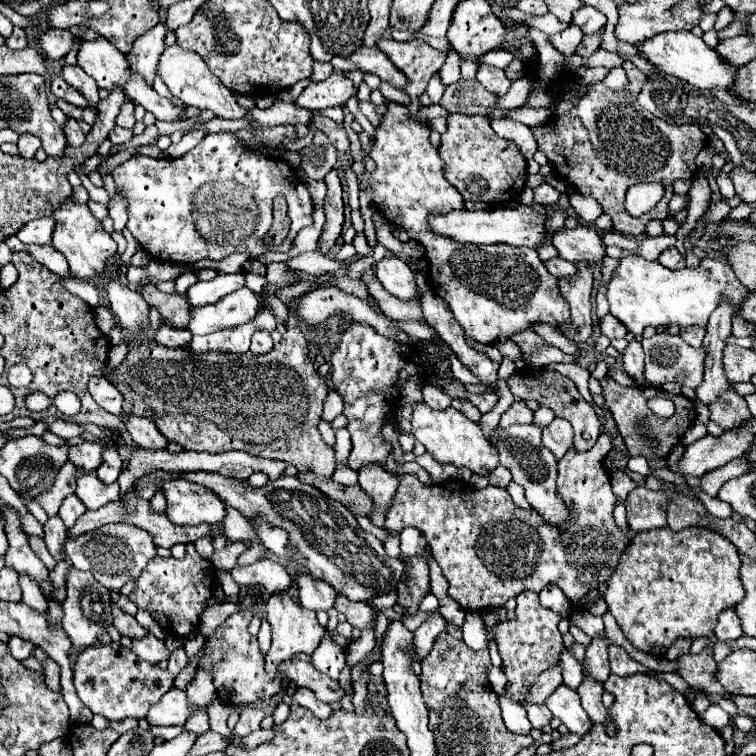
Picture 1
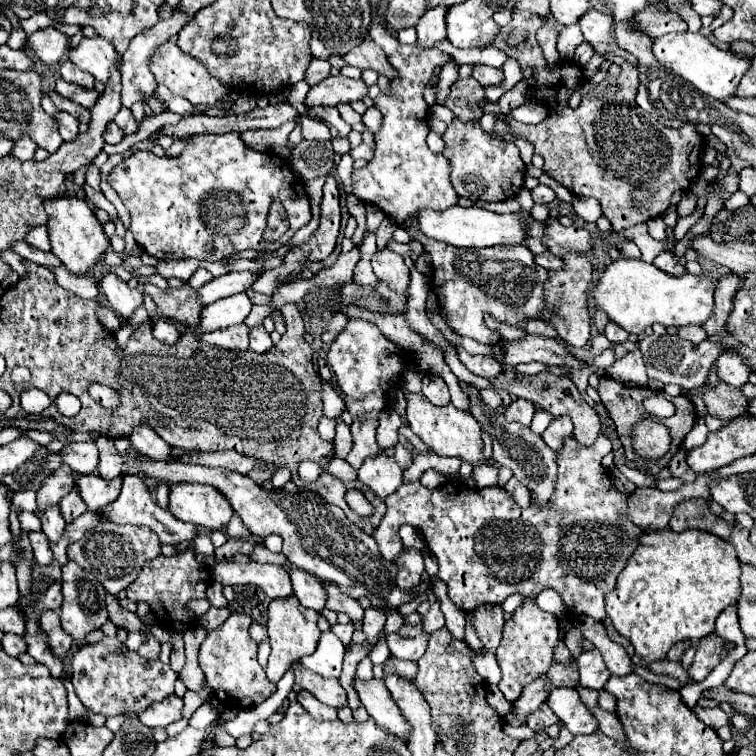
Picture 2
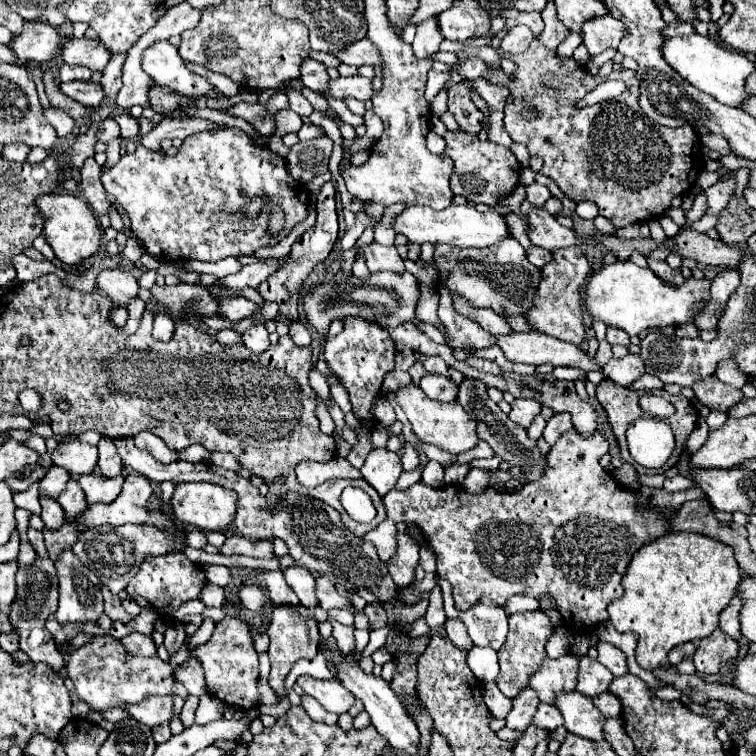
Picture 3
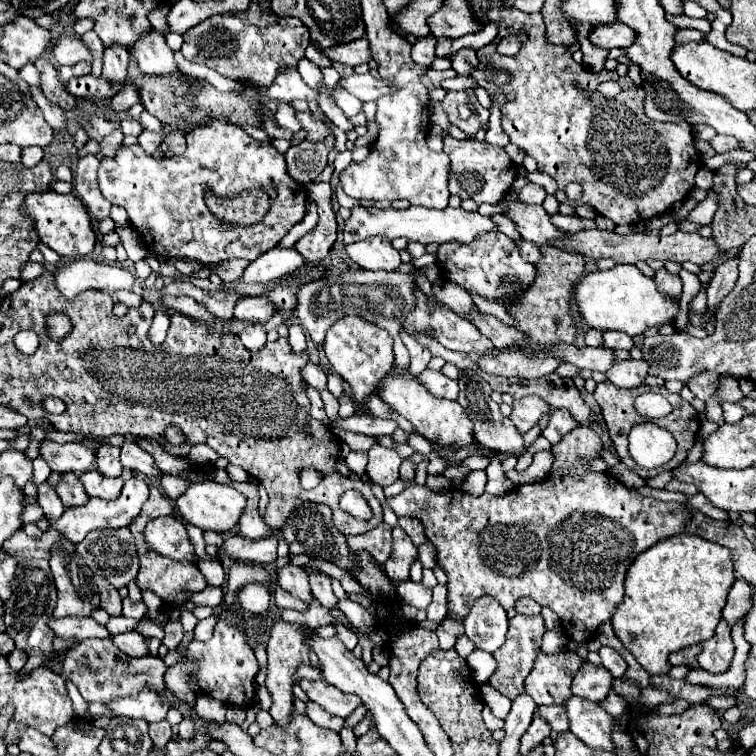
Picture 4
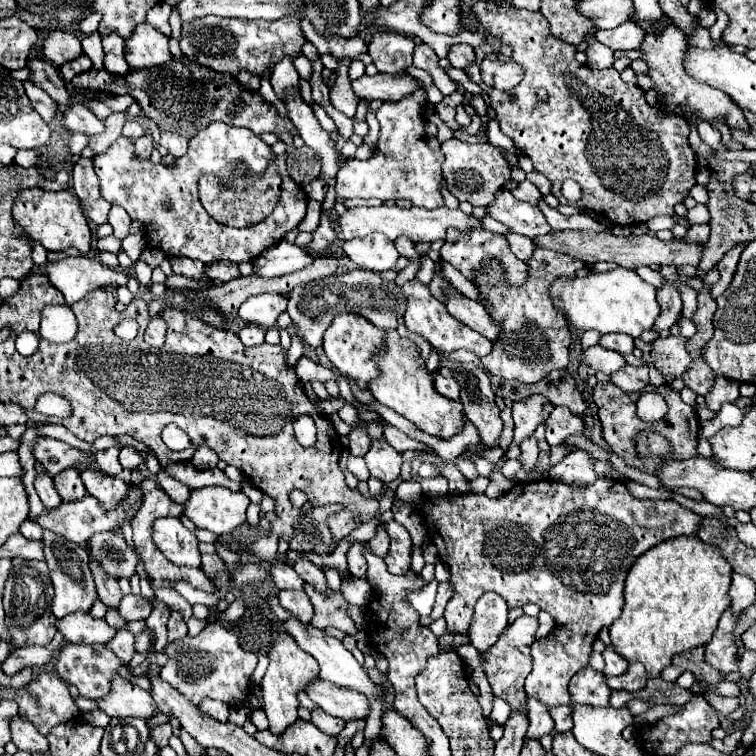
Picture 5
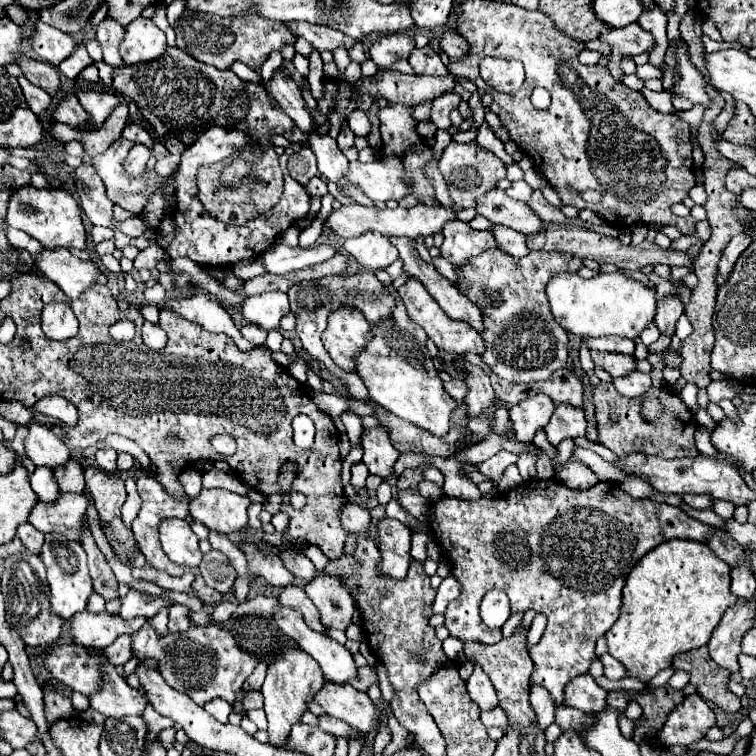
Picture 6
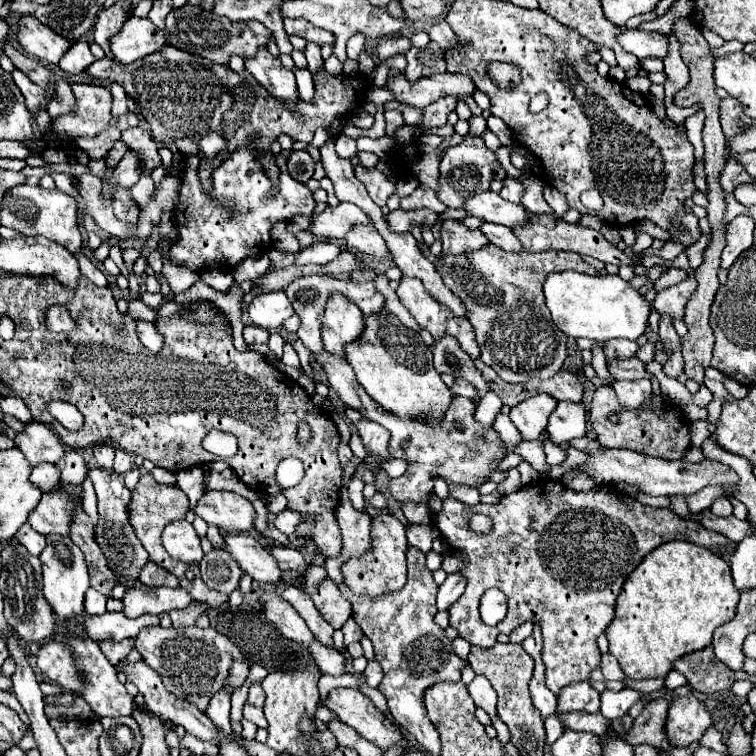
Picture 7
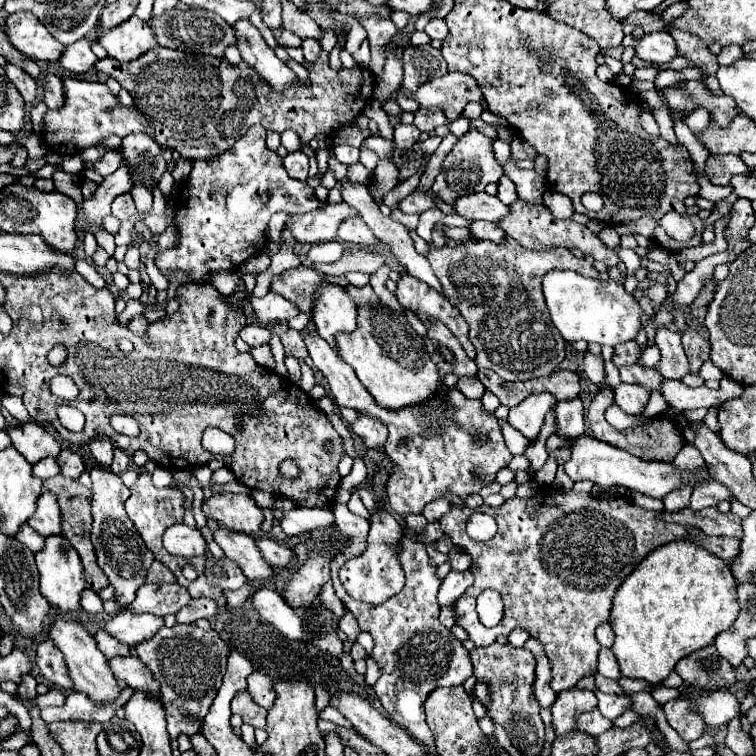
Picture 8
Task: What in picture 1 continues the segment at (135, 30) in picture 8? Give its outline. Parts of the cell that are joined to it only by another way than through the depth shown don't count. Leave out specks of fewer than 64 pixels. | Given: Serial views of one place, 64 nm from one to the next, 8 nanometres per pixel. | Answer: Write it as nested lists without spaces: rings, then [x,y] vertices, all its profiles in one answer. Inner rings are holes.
[[[178,44],[164,48],[164,52],[162,52],[160,60],[158,60],[156,74],[168,86],[170,94],[180,98],[182,102],[186,102],[186,106],[196,106],[200,110],[212,110],[220,118],[240,118],[240,116],[246,114],[246,110],[242,106],[238,106],[238,102],[234,100],[232,90],[228,90],[210,72],[210,68],[204,64],[204,60],[200,56],[196,56],[196,52],[186,52]]]

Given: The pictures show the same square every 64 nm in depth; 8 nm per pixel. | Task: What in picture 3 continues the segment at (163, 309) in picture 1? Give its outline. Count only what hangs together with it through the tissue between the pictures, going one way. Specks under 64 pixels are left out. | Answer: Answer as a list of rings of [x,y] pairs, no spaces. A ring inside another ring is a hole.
[[[178,284],[178,286],[154,286],[152,296],[162,302],[174,316],[182,316],[184,306],[194,306],[206,316],[220,314],[220,302],[204,286]]]

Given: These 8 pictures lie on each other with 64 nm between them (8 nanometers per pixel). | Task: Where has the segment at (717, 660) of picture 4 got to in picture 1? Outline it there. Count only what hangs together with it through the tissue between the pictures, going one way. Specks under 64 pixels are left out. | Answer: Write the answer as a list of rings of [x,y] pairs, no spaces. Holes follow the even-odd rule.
[[[712,646],[702,650],[700,654],[684,654],[680,660],[680,676],[690,684],[690,686],[700,686],[706,692],[718,692],[726,694],[720,684],[714,682],[712,674],[716,671],[716,662],[712,658]]]

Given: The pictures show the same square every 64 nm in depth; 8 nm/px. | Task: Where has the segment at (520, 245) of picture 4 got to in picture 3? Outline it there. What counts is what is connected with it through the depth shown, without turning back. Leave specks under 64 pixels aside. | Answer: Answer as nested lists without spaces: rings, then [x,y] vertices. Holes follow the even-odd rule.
[[[532,246],[530,250],[526,250],[526,258],[528,258],[534,266],[538,266],[538,268],[542,268],[544,264],[548,264],[548,262],[552,260],[552,256],[550,256],[548,250],[536,248],[536,246]]]

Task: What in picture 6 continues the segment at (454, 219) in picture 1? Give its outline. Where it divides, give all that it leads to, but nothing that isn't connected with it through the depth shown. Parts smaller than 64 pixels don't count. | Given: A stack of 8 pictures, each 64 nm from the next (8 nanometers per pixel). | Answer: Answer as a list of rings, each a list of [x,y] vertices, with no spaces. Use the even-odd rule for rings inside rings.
[[[342,204],[340,210],[332,210],[328,218],[324,220],[324,226],[330,228],[334,234],[342,238],[352,238],[358,236],[358,232],[380,232],[384,236],[408,236],[408,238],[418,238],[418,236],[430,236],[436,232],[442,232],[442,226],[448,220],[454,220],[454,210],[450,208],[438,208],[438,206],[414,206],[414,208],[364,208],[358,204]]]

